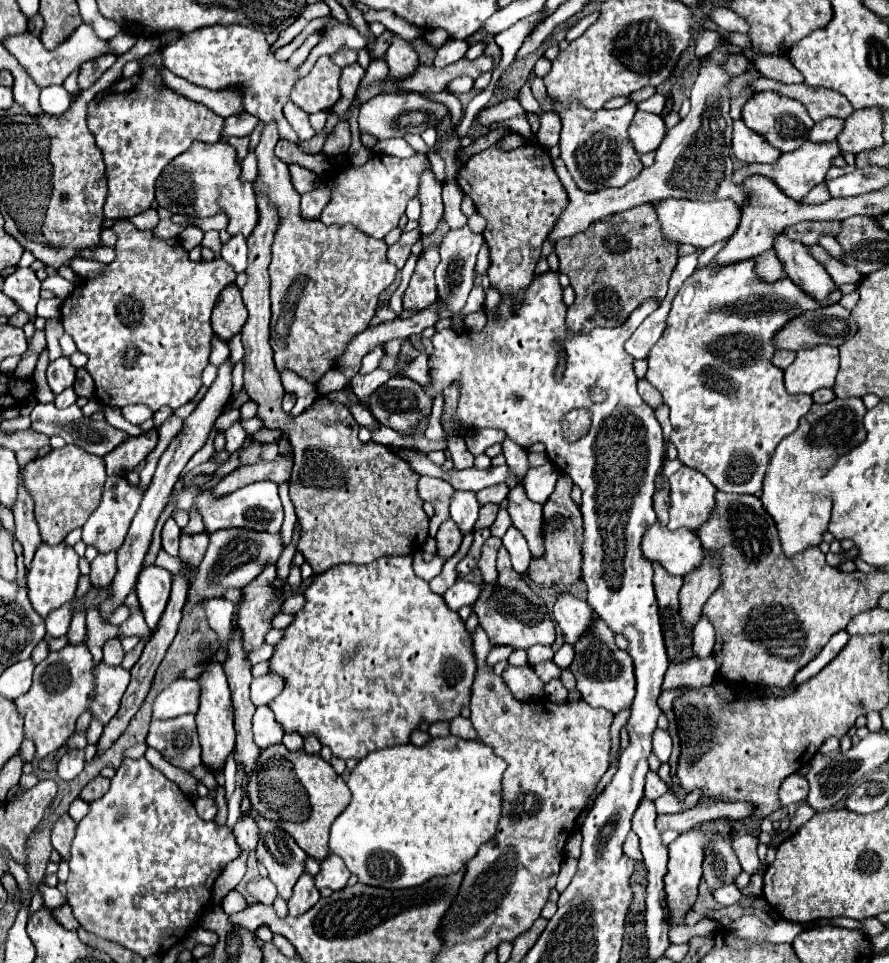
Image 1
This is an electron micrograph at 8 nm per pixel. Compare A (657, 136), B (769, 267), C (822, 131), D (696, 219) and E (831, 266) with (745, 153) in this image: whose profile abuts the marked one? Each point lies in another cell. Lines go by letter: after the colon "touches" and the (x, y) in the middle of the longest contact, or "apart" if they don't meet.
A: apart
B: apart
C: apart
D: apart
E: apart

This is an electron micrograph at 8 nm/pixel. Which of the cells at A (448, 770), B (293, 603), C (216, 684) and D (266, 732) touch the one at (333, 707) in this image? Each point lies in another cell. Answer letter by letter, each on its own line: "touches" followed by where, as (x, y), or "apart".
A: touches (382, 748)
B: touches (302, 606)
C: apart
D: touches (275, 719)

